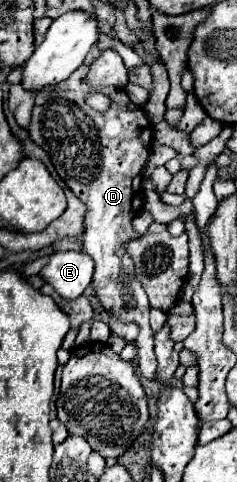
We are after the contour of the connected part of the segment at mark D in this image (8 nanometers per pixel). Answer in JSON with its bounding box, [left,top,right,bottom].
[28,67,156,381]

